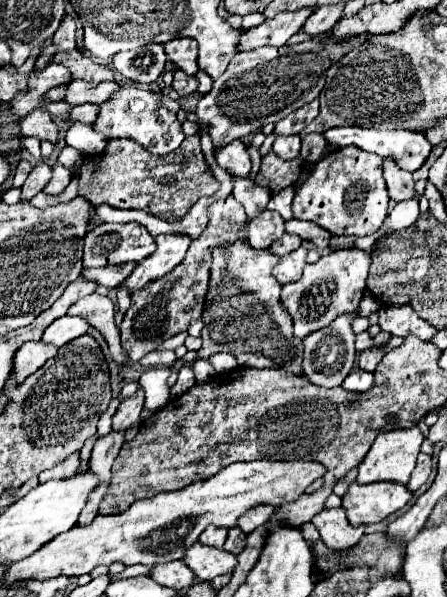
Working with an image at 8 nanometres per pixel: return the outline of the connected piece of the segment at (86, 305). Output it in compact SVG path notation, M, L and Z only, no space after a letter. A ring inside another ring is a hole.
M89 294L81 300L77 300L69 312L71 316L85 316L85 320L97 328L103 338L109 344L111 356L117 364L125 364L129 362L129 358L125 358L125 350L119 342L119 328L115 326L115 304L107 298L107 296L99 296L99 294Z

